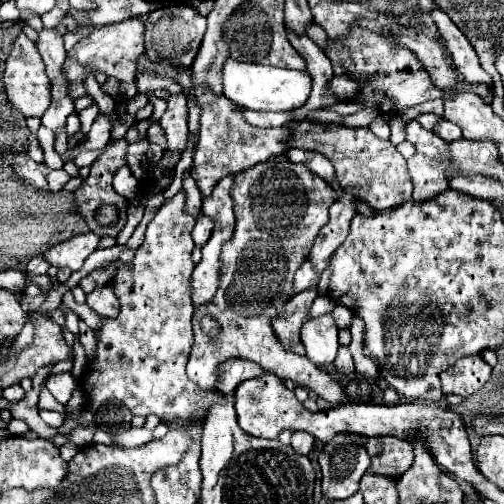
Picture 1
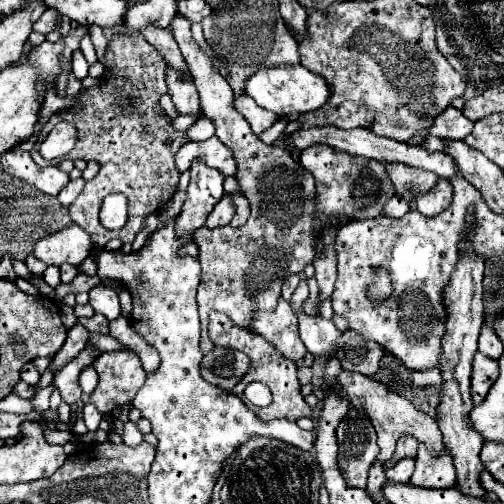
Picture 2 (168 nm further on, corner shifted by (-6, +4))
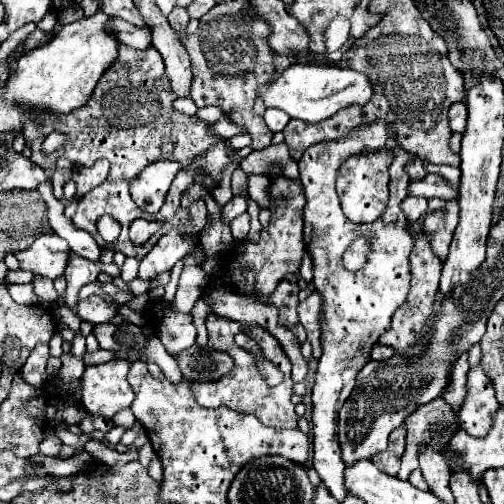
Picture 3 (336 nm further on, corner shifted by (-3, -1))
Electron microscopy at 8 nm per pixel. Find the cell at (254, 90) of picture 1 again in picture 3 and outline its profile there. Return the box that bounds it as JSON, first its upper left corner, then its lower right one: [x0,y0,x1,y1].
[257,63,371,123]

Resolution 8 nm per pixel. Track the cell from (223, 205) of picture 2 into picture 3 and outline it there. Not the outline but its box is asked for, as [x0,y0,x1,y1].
[221,197,247,223]

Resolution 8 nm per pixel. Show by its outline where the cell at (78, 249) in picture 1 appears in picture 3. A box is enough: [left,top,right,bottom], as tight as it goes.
[15,233,71,279]

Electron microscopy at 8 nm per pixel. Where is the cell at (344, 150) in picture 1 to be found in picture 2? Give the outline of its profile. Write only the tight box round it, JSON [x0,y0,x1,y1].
[386,164,440,202]

